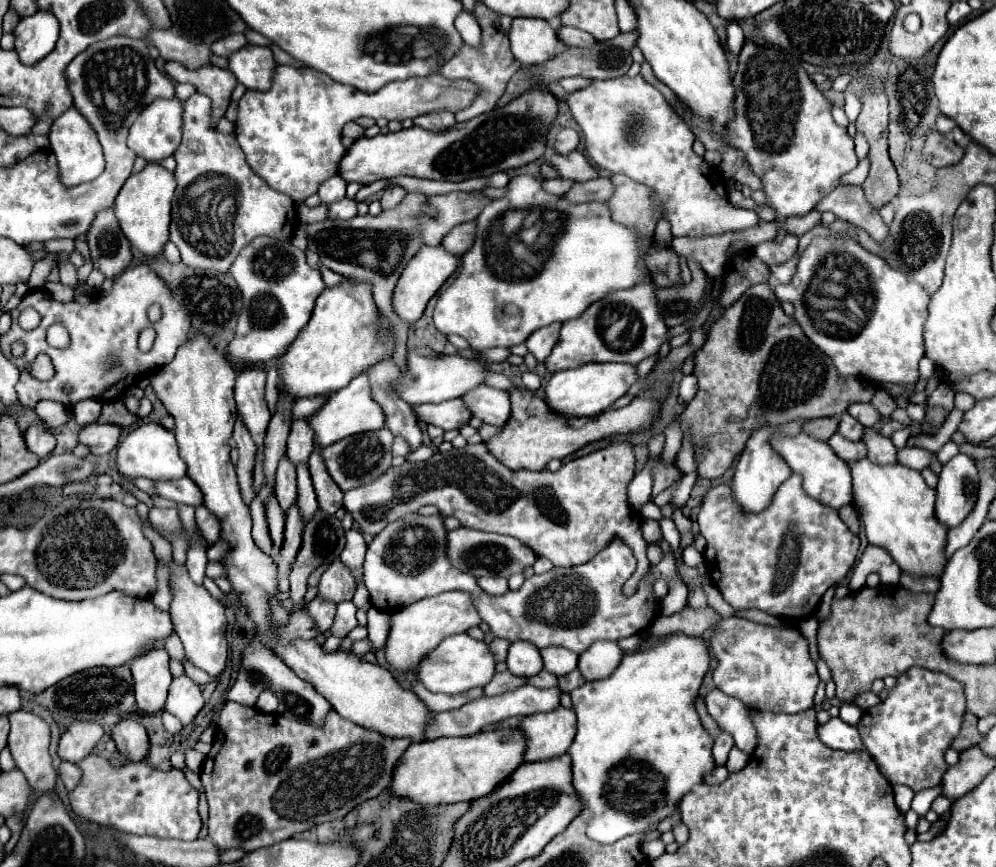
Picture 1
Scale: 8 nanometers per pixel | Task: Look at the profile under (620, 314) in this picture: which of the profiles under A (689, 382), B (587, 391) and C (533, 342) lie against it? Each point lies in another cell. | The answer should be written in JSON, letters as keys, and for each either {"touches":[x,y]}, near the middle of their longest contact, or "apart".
{"A":"apart","B":{"touches":[595,362]},"C":{"touches":[555,343]}}

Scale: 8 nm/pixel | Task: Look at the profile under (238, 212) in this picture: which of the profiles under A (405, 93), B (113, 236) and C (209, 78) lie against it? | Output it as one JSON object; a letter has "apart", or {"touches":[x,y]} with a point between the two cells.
{"A":{"touches":[258,175]},"B":"apart","C":{"touches":[210,105]}}

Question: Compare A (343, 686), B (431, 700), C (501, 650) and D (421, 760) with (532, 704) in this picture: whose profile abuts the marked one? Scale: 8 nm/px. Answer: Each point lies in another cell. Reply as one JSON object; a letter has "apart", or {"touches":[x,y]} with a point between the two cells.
{"A":{"touches":[428,725]},"B":{"touches":[459,706]},"C":"apart","D":{"touches":[457,736]}}

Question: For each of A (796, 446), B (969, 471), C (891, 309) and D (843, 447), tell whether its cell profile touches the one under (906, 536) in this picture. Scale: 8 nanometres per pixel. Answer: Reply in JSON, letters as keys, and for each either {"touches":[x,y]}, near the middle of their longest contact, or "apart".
{"A":{"touches":[852,482]},"B":{"touches":[935,512]},"C":"apart","D":{"touches":[857,460]}}

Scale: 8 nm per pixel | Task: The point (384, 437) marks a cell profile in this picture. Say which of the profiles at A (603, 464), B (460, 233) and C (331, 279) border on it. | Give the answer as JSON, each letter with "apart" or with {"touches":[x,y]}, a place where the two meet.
{"A":{"touches":[368,482]},"B":"apart","C":"apart"}

